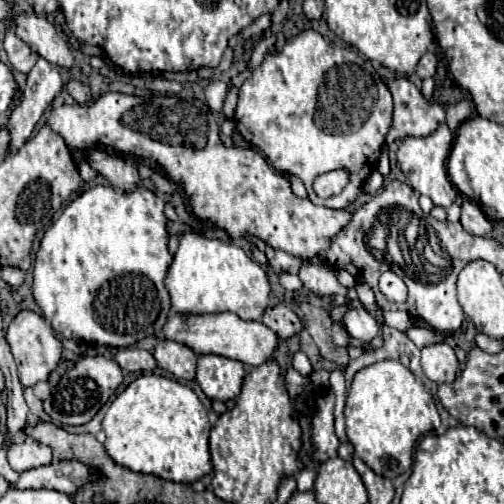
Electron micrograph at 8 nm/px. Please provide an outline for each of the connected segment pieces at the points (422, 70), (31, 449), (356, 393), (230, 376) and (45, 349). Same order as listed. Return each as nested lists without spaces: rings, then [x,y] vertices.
[[[426,53],[426,55],[418,61],[416,73],[418,73],[418,77],[420,77],[420,79],[432,77],[432,75],[436,73],[436,57],[434,57],[434,53]]]
[[[26,437],[24,443],[20,443],[20,445],[14,443],[8,449],[8,461],[14,471],[22,473],[22,471],[28,471],[34,467],[48,465],[52,461],[52,449],[48,445],[34,441],[32,437]]]
[[[380,361],[354,375],[344,407],[344,419],[346,435],[354,445],[354,453],[374,473],[386,479],[396,479],[410,469],[416,441],[440,427],[434,399],[400,361]]]
[[[200,355],[196,381],[202,391],[216,401],[236,399],[240,395],[246,367],[240,361],[222,355]]]
[[[20,311],[14,321],[8,325],[6,329],[6,341],[12,349],[12,355],[14,355],[14,361],[18,365],[18,377],[20,377],[20,383],[24,387],[32,387],[36,385],[38,381],[46,381],[48,375],[56,369],[56,365],[60,363],[60,357],[62,357],[62,339],[56,337],[54,329],[44,321],[44,317],[40,317],[38,313],[34,311]]]

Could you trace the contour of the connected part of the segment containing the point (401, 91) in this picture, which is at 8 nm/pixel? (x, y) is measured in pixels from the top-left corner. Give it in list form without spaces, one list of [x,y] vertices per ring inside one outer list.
[[[392,79],[386,83],[394,97],[394,119],[386,141],[402,137],[428,137],[446,119],[446,107],[428,101],[420,89],[408,79]]]

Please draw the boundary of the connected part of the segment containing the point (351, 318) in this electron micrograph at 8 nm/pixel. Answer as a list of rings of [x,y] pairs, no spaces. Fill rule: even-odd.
[[[356,307],[356,309],[348,311],[344,315],[342,323],[344,323],[346,331],[352,337],[360,339],[360,341],[370,341],[370,339],[374,339],[380,333],[380,327],[378,327],[376,319],[364,307]]]

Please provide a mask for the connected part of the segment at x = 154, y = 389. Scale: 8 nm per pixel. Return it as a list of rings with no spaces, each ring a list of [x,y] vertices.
[[[140,375],[112,401],[112,405],[104,415],[102,429],[106,433],[104,441],[106,453],[118,465],[134,473],[148,473],[176,483],[192,483],[212,471],[212,461],[208,451],[208,437],[210,437],[208,411],[188,385],[182,385],[174,379],[162,375]]]

